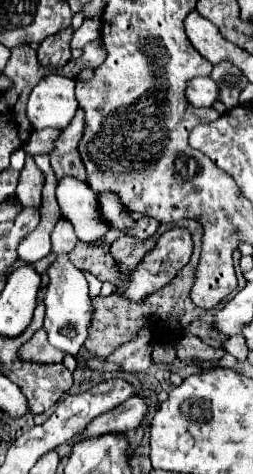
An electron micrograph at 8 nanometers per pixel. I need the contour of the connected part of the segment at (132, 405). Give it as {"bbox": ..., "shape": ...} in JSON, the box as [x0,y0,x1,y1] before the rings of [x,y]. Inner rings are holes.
{"bbox":[82,396,148,436],"shape":[[[132,396],[126,402],[122,402],[120,406],[116,406],[114,410],[94,418],[94,422],[90,422],[90,426],[86,426],[86,430],[82,432],[82,436],[98,436],[98,434],[106,434],[106,432],[130,432],[136,430],[144,416],[148,414],[148,400],[144,396]]]}

